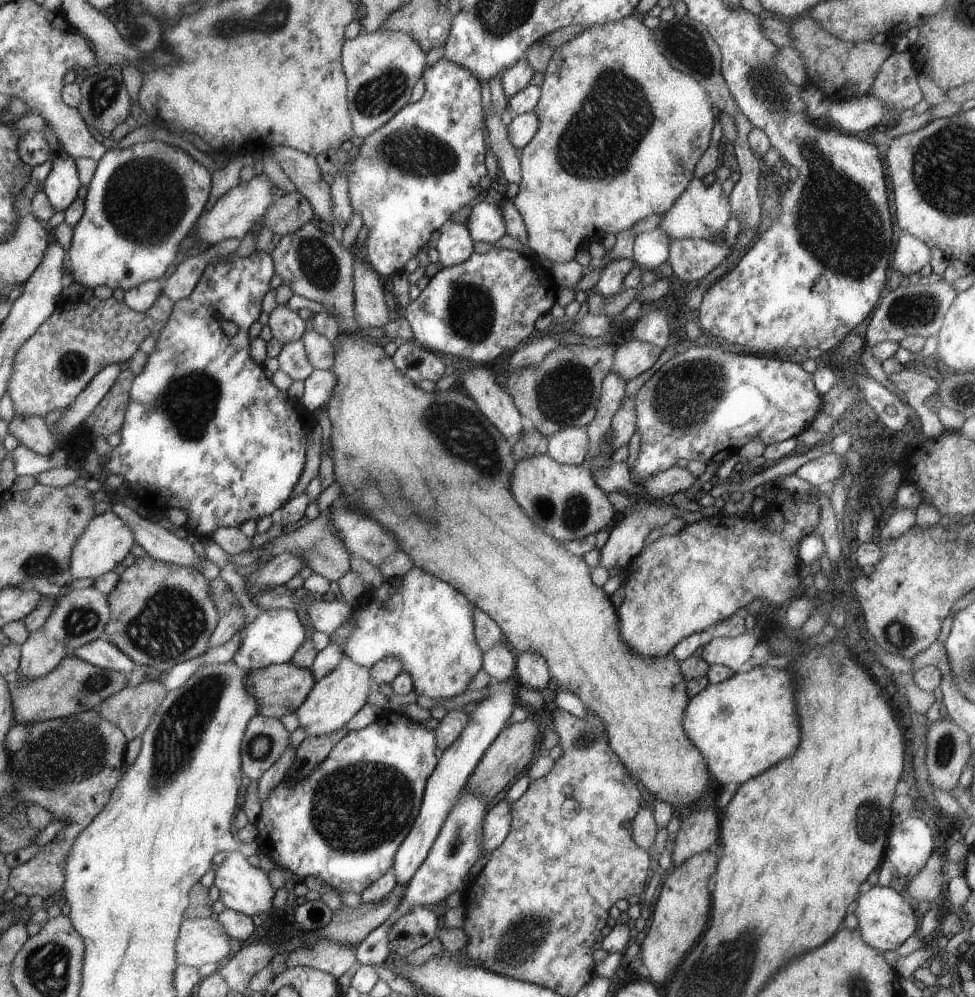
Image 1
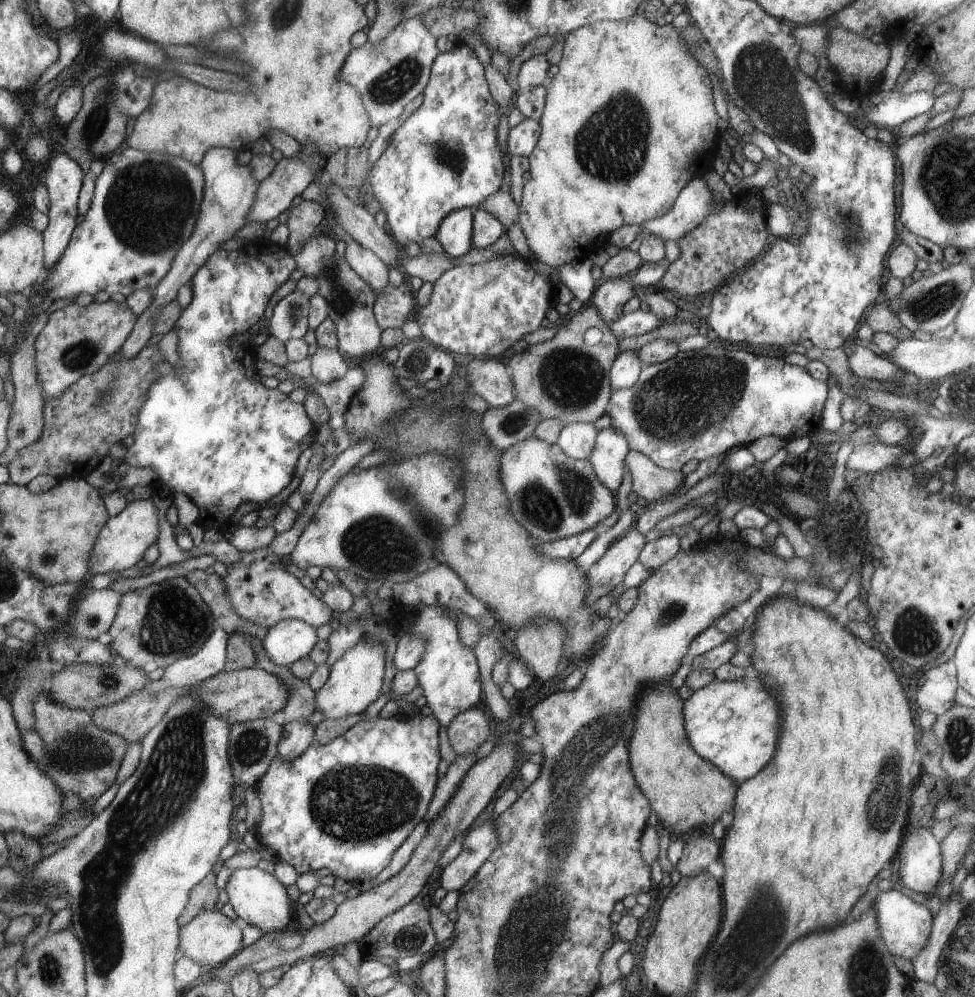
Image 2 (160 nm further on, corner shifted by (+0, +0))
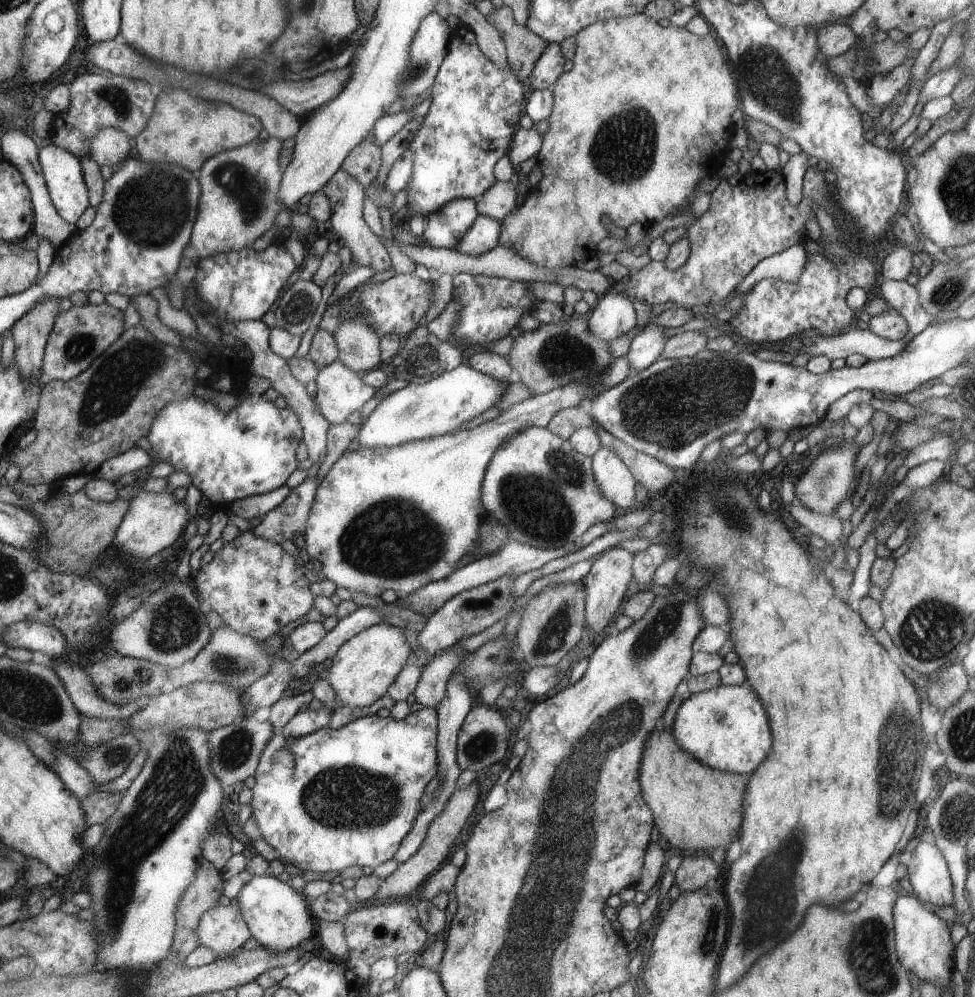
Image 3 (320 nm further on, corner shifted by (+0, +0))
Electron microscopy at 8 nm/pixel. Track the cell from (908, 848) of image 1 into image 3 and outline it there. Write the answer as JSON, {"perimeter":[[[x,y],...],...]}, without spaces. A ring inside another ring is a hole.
{"perimeter":[[[919,842],[909,862],[907,873],[920,902],[932,906],[953,906],[955,890],[944,855],[935,844]]]}

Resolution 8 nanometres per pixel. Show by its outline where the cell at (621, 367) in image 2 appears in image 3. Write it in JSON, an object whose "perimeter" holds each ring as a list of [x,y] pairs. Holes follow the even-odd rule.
{"perimeter":[[[648,323],[633,338],[626,353],[631,364],[631,372],[641,371],[660,360],[668,339],[663,326]]]}

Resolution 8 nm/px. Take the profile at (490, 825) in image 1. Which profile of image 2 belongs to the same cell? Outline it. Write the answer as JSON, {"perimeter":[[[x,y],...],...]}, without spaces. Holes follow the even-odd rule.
{"perimeter":[[[492,821],[472,830],[464,841],[464,850],[458,858],[447,864],[440,874],[440,884],[447,891],[459,891],[468,882],[497,845],[497,834]]]}

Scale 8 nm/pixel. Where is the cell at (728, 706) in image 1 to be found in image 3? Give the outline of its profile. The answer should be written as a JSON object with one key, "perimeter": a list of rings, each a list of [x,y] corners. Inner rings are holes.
{"perimeter":[[[718,685],[694,693],[678,708],[671,733],[678,746],[714,770],[751,775],[770,752],[770,728],[764,706],[748,685]]]}

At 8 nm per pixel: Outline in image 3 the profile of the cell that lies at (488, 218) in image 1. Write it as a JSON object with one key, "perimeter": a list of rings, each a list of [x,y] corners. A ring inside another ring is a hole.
{"perimeter":[[[479,215],[472,226],[455,246],[458,252],[467,255],[483,255],[499,244],[502,223],[496,219]]]}

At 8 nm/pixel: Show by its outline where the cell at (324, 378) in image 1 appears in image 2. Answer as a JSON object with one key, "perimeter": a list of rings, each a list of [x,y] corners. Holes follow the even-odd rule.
{"perimeter":[[[359,367],[347,370],[341,379],[331,383],[318,383],[314,381],[316,394],[324,401],[331,412],[328,423],[334,430],[345,426],[345,414],[355,394],[363,387],[367,372]]]}

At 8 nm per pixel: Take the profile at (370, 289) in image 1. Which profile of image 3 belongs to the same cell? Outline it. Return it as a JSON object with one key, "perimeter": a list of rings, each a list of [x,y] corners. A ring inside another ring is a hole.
{"perimeter":[[[342,169],[321,190],[332,203],[332,214],[329,219],[333,229],[344,239],[345,246],[351,250],[351,256],[358,260],[360,265],[370,265],[376,272],[388,270],[390,256],[384,247],[384,240],[369,227],[364,217],[365,186],[346,169]]]}

